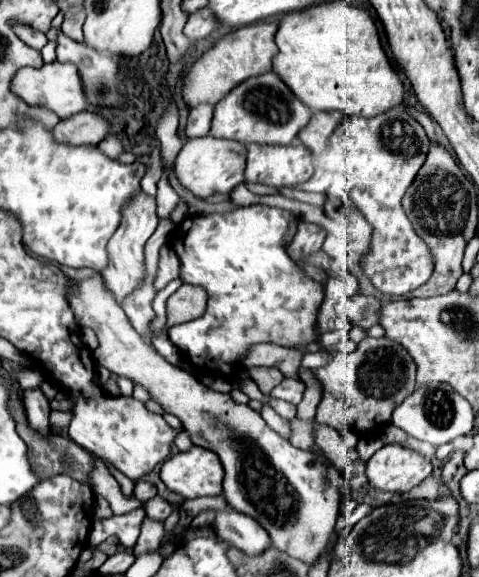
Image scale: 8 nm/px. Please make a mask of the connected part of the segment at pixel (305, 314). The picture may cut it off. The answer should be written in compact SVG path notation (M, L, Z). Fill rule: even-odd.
M248 206L234 208L224 214L206 214L206 216L190 216L174 232L174 250L180 250L180 280L186 284L202 286L208 292L208 306L202 318L184 322L180 326L168 328L168 336L174 346L180 348L184 358L192 366L214 366L210 370L222 370L222 374L230 374L234 364L246 354L252 344L274 342L280 346L296 346L310 344L318 340L314 332L316 312L325 296L324 287L310 280L300 268L292 264L284 250L284 238L290 228L292 214L288 210L270 208L270 206Z

